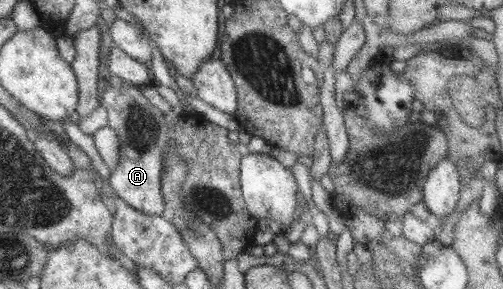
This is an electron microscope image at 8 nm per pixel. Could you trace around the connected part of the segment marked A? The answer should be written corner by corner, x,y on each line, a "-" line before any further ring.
125,85
107,88
101,93
100,106
105,109
107,126
115,130
119,141
119,160
107,181
115,195
129,207
145,215
159,215
164,201
161,194
162,151
168,142
166,115
140,93
140,87

